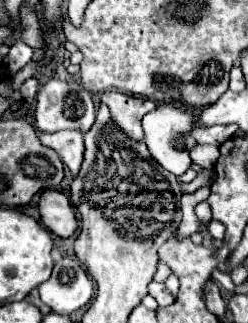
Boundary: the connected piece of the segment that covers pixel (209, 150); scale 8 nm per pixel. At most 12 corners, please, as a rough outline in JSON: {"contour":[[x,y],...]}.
{"contour":[[199,145],[191,159],[199,167],[215,167],[219,149]]}

